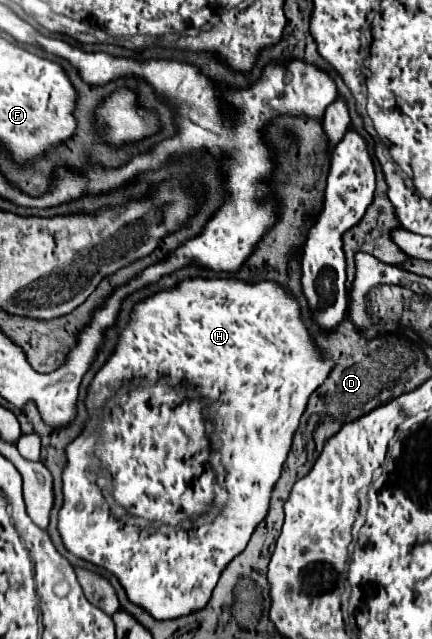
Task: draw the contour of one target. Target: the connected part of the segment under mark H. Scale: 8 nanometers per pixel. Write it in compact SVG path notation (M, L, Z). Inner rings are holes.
M220 278L180 282L176 288L134 306L132 322L122 330L116 352L96 374L88 390L90 400L94 400L98 408L104 404L102 390L118 392L122 386L132 386L130 394L118 398L120 408L116 408L114 402L106 402L108 408L104 406L104 420L100 422L104 440L98 444L98 456L102 456L106 468L102 476L94 470L100 468L100 460L90 456L90 448L78 450L78 442L84 440L74 440L68 446L68 464L66 474L62 476L64 506L58 514L62 524L58 524L58 530L64 546L74 556L112 572L124 586L130 602L146 608L156 620L170 620L204 608L222 570L246 548L248 538L252 536L250 524L256 528L268 512L270 490L280 478L308 396L332 370L332 362L322 358L320 350L312 344L298 312L298 302L286 288L274 282L246 284L242 280ZM202 408L206 408L212 426L208 438L214 450L220 452L224 464L224 474L218 476L218 482L226 490L228 500L214 522L198 528L176 528L178 520L204 514L206 506L214 500L214 476L206 476L210 470L204 470L208 456ZM104 476L112 476L114 484ZM112 504L116 504L118 512L110 508ZM124 508L136 518L148 520L144 526L150 524L150 530L122 522L122 518L130 520L130 514Z

